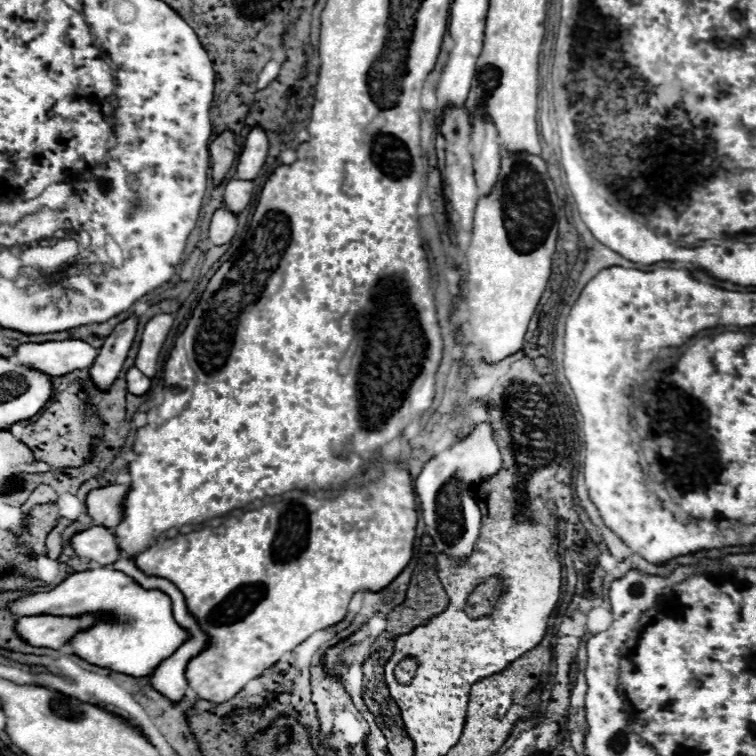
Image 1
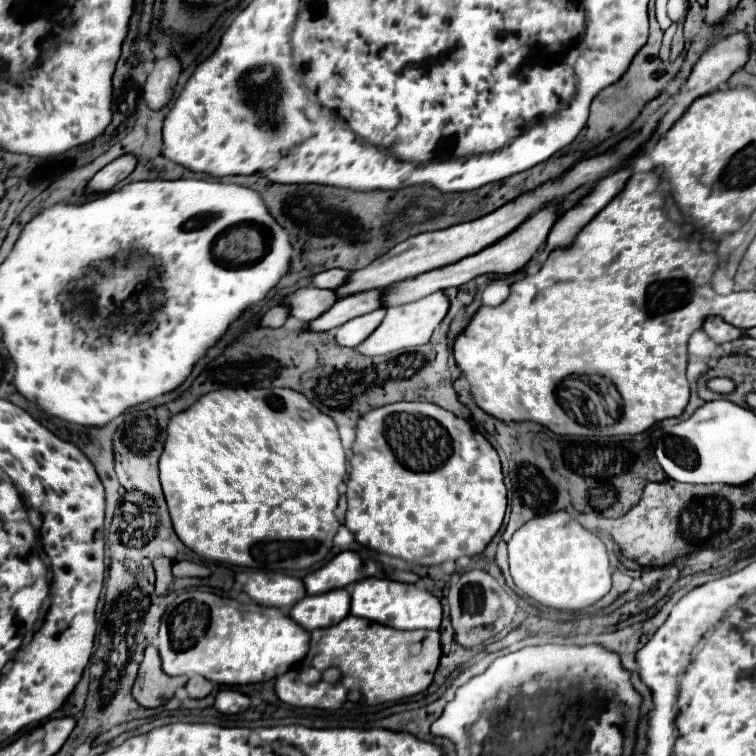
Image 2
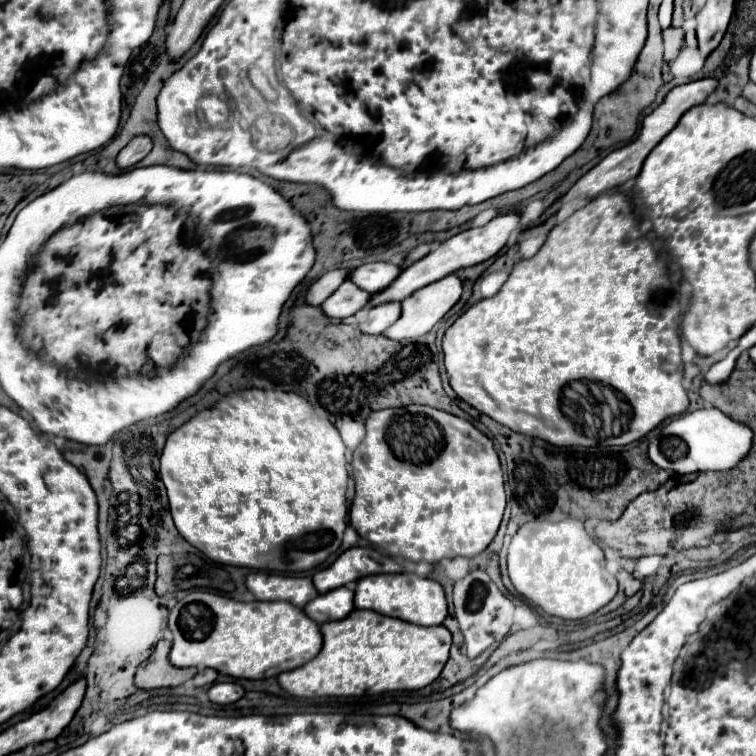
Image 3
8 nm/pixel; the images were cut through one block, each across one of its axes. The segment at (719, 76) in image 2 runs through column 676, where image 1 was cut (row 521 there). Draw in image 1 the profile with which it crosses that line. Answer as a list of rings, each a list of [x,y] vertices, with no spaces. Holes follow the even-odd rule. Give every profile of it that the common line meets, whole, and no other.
[[[128,484],[90,490],[86,496],[86,512],[94,520],[94,524],[114,528],[122,518],[122,500],[126,492]]]

